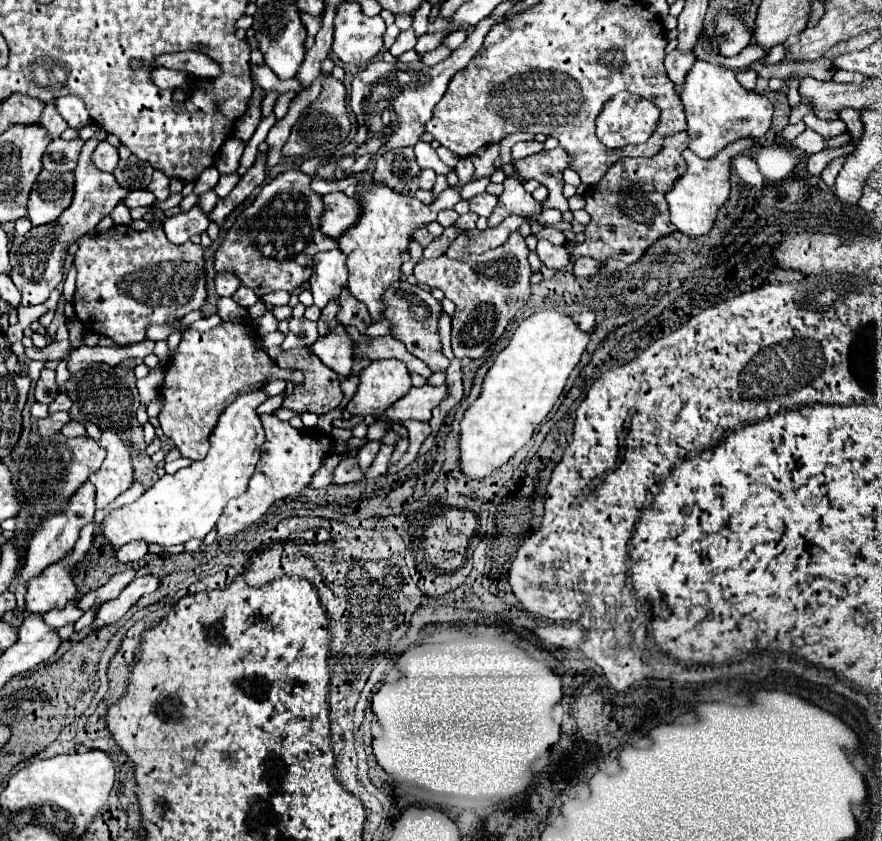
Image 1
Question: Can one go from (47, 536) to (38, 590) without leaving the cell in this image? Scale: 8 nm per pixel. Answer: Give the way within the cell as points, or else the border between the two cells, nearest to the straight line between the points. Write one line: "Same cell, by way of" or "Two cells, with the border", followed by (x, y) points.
Two cells, with the border (27, 613), (25, 595), (27, 594), (30, 582), (42, 576), (51, 565), (66, 557), (79, 540), (81, 529), (94, 521)

